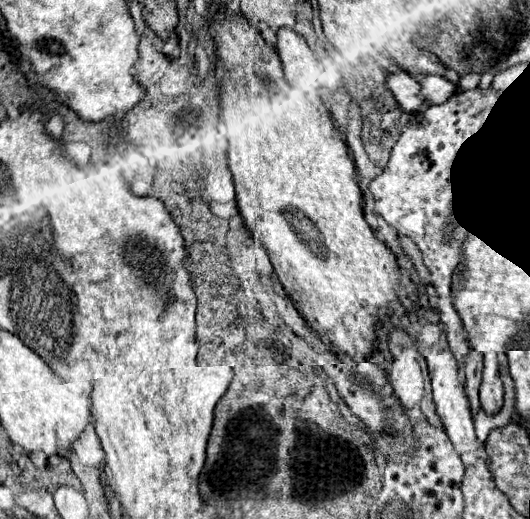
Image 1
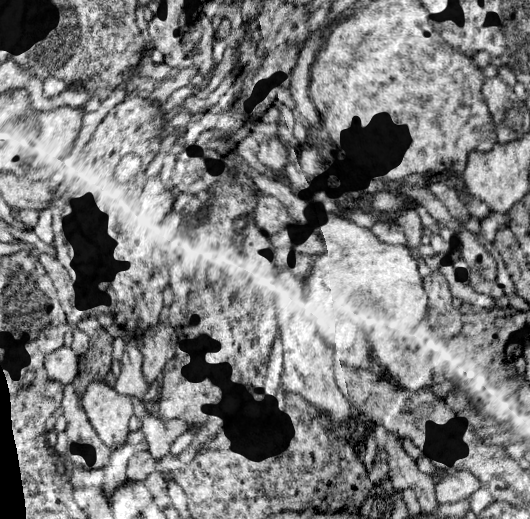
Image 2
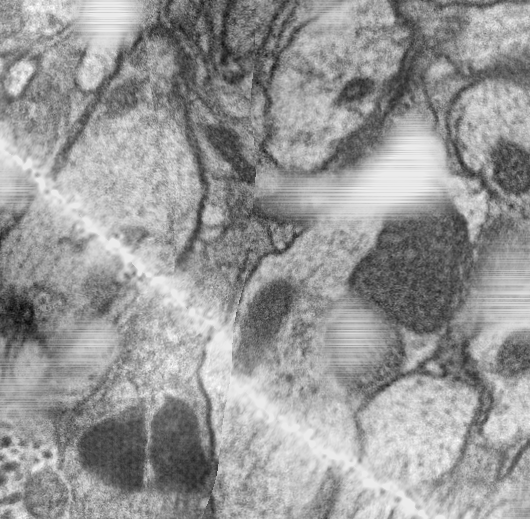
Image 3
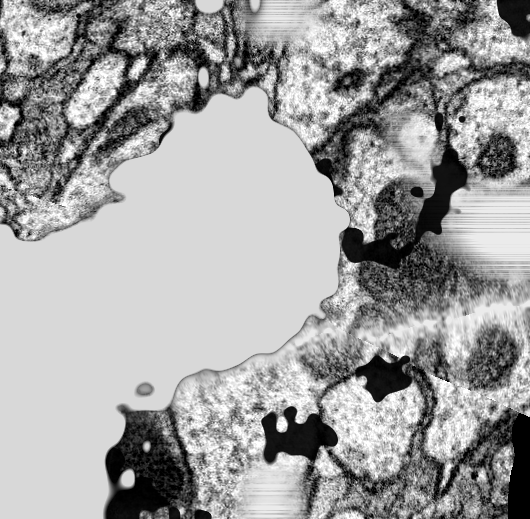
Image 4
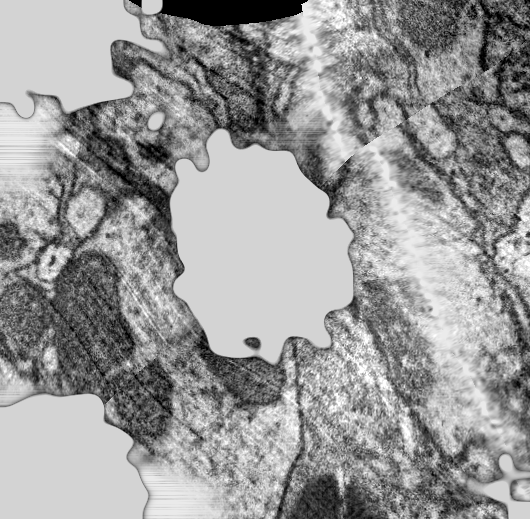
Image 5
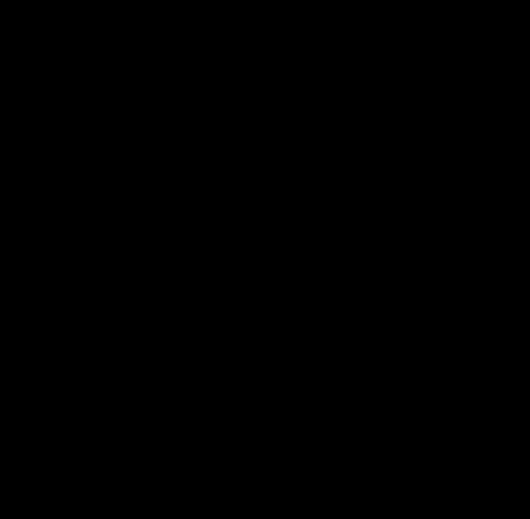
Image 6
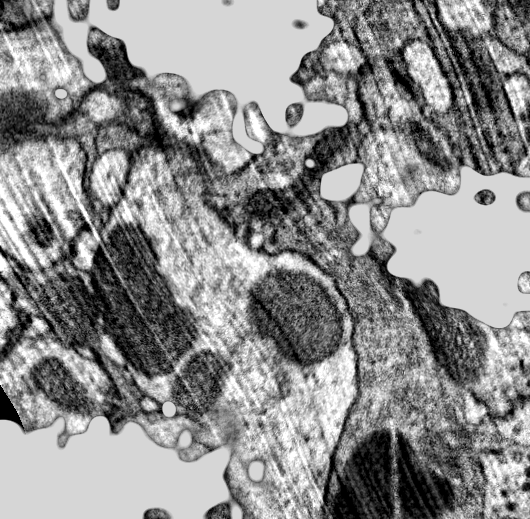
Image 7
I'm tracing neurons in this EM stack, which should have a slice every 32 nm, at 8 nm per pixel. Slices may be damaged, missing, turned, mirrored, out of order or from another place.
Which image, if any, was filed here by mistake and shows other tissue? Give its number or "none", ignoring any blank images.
2

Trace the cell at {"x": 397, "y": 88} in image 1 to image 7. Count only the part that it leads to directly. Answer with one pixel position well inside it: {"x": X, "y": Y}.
{"x": 520, "y": 93}

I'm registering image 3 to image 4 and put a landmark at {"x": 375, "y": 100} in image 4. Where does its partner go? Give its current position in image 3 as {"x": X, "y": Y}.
{"x": 378, "y": 112}

